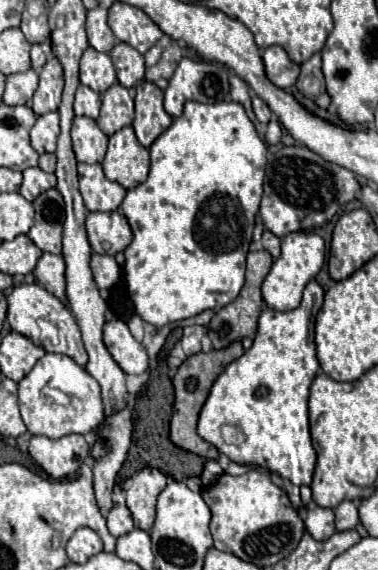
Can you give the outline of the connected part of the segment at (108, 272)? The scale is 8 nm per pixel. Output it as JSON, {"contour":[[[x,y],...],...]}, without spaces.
{"contour":[[[92,254],[92,262],[90,262],[94,280],[98,284],[100,290],[104,288],[112,288],[118,280],[120,280],[120,266],[114,260],[114,256],[100,256],[100,254]]]}

